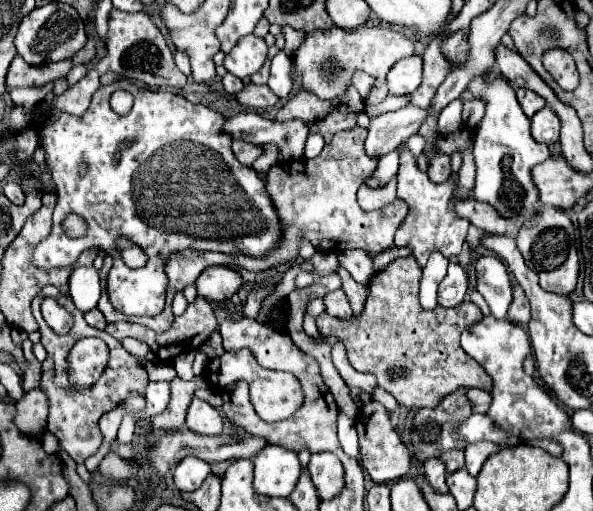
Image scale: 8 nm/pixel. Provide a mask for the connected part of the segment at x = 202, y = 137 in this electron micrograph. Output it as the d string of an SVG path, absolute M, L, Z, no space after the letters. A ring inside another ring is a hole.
M118 80L112 82L110 86L100 86L92 96L90 110L86 110L78 118L72 114L60 114L60 118L54 118L50 122L42 120L40 136L46 142L46 162L52 180L56 184L58 204L54 210L52 234L46 238L46 242L40 242L34 250L36 266L46 270L72 266L82 250L98 246L106 254L114 256L114 266L108 276L108 296L112 306L126 316L156 316L164 310L164 296L168 284L168 278L164 274L164 258L190 246L192 244L190 236L234 240L240 244L236 248L242 254L254 258L260 258L260 254L272 250L272 246L276 246L276 238L280 238L280 228L276 226L276 210L272 210L272 202L266 196L264 182L258 178L254 168L246 168L240 166L240 162L236 162L234 152L230 148L232 140L220 132L222 124L224 124L222 114L206 106L192 104L186 98L164 90L158 92L138 90L128 80ZM118 88L128 90L134 96L134 106L126 116L118 116L110 108L110 94L116 92ZM130 138L134 138L134 144L122 146ZM116 152L120 152L118 164L114 164ZM80 162L88 164L88 172L82 178L78 176ZM70 214L82 216L86 220L88 226L86 236L68 238L62 232L62 224ZM118 238L128 238L136 246L140 246L150 258L146 266L138 270L128 268L124 260L118 256Z

